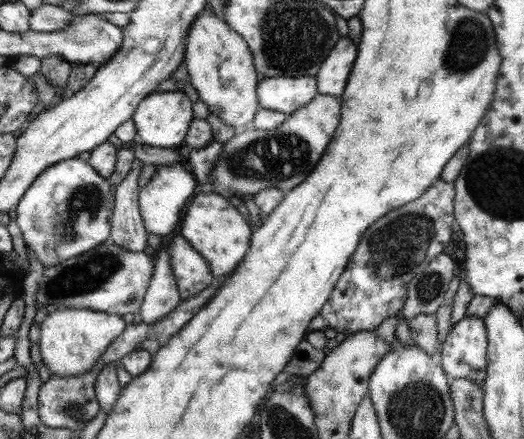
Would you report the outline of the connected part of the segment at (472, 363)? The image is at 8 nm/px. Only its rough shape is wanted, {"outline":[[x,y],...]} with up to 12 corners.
{"outline":[[465,316],[437,361],[448,378],[484,386],[489,338],[483,318]]}

